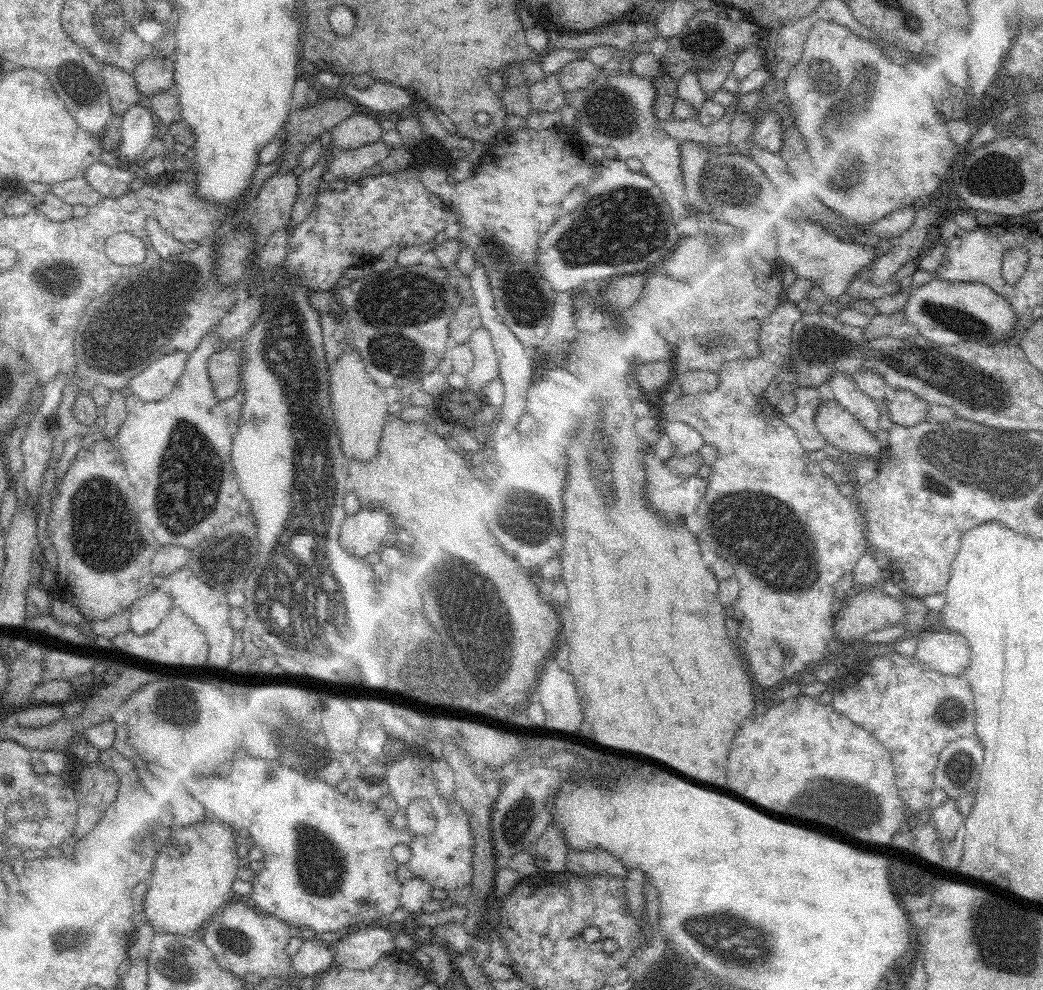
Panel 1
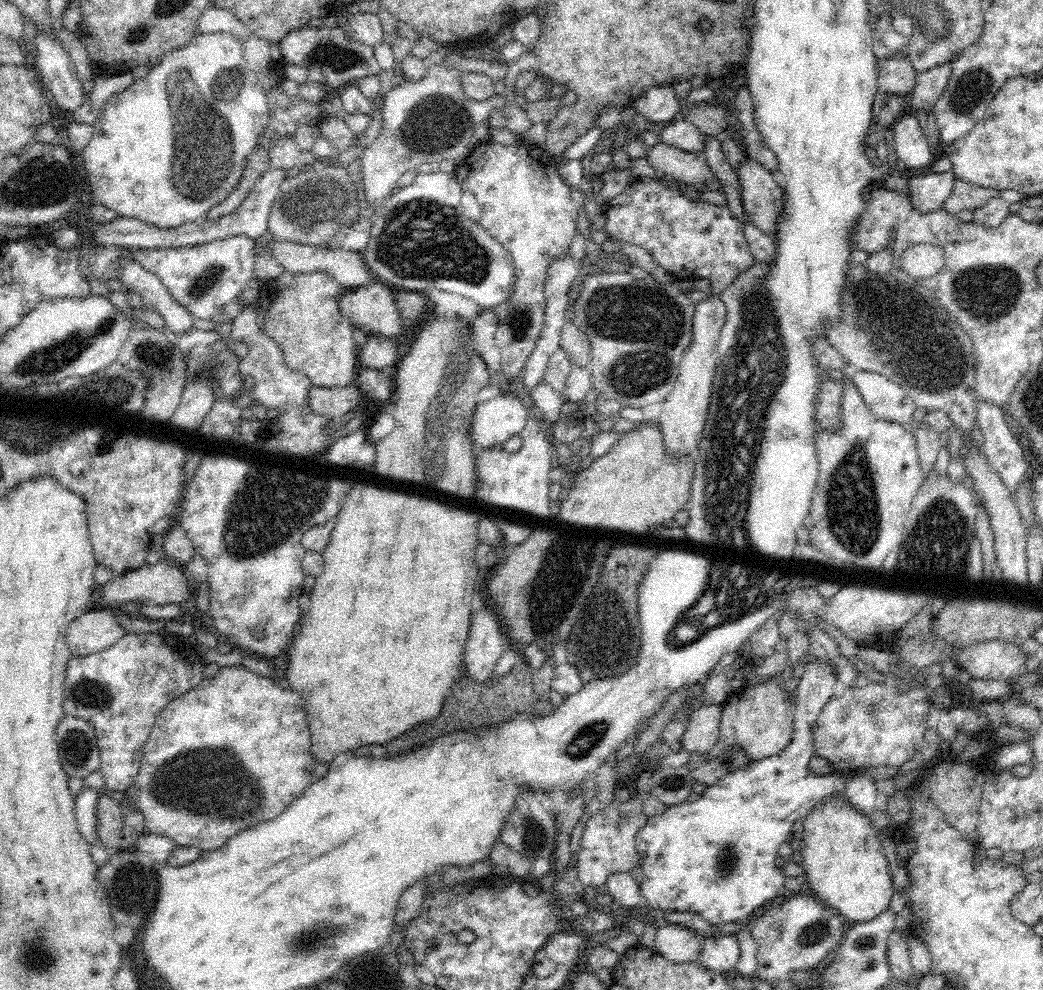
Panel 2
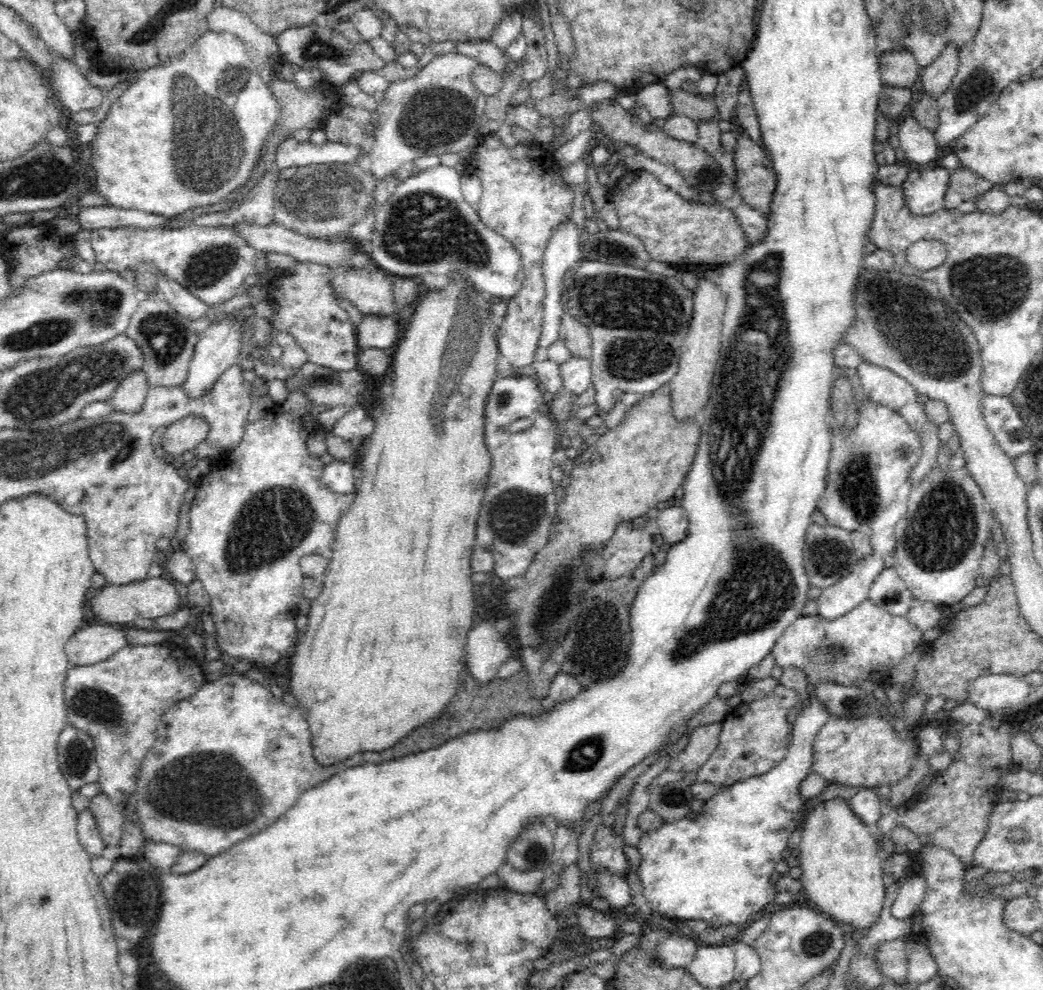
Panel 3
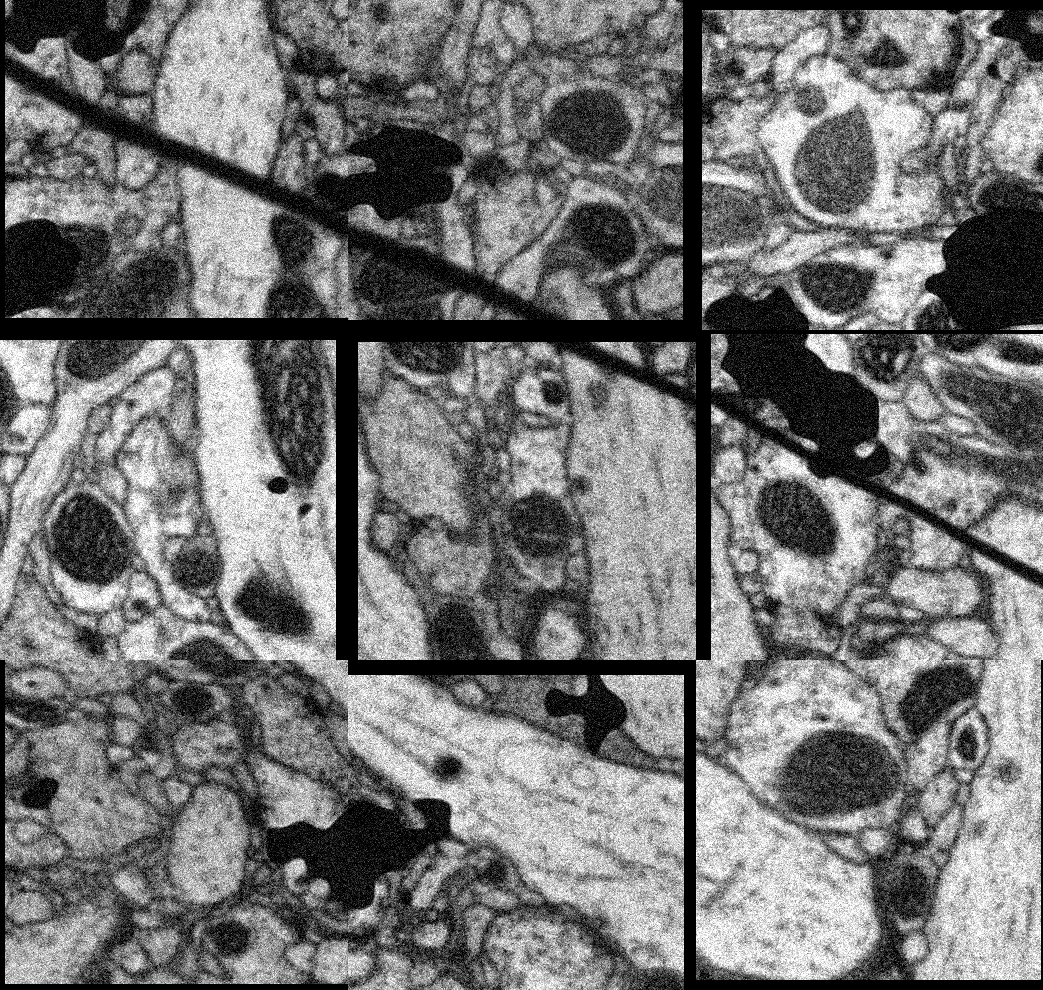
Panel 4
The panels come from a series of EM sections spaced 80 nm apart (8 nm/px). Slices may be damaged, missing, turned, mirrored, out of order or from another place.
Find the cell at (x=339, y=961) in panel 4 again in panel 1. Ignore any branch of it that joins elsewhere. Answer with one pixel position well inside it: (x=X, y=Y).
(x=313, y=958)

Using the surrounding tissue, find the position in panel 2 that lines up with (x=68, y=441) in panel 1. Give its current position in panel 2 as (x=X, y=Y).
(x=973, y=460)

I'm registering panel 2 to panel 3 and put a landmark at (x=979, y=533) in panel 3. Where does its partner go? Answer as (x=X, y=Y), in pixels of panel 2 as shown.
(x=973, y=566)

